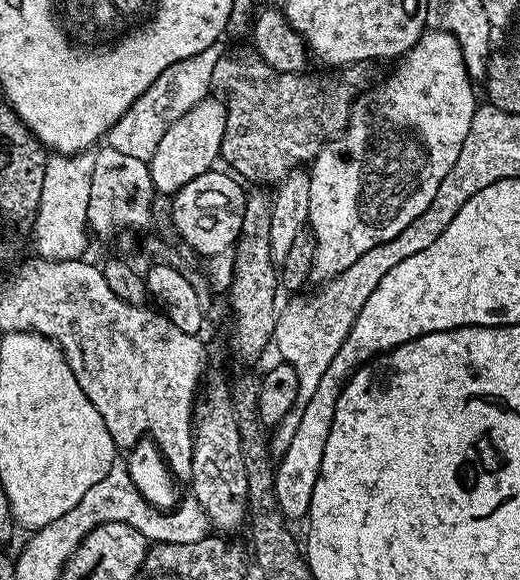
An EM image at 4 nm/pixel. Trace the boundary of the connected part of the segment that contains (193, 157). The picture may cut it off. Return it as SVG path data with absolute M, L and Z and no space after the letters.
M206 97L169 126L149 162L152 185L160 196L174 196L175 192L189 185L189 181L204 178L210 172L207 170L214 165L215 159L217 163L220 158L226 116L227 107L222 98Z

